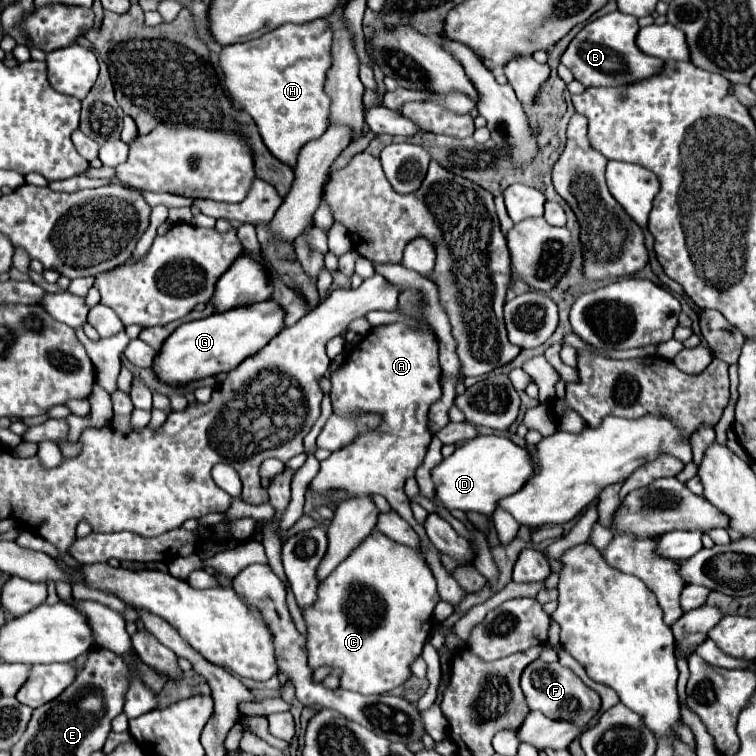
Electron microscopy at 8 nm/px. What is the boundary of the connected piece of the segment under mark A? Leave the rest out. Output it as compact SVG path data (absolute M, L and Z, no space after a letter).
M385 324L373 328L363 340L349 352L345 364L331 376L331 400L337 414L355 414L363 410L379 412L385 422L371 434L361 434L355 444L333 452L321 462L319 474L311 480L311 488L317 492L329 488L347 490L349 496L361 494L383 494L391 508L399 512L423 538L427 564L437 560L437 570L431 568L437 580L437 592L441 600L453 606L461 602L465 592L451 578L439 560L439 552L431 546L425 528L413 520L409 500L403 492L407 478L415 474L415 468L423 462L425 450L433 438L429 430L429 408L441 398L439 384L439 360L437 360L437 338L425 324L421 330L411 330L405 324Z

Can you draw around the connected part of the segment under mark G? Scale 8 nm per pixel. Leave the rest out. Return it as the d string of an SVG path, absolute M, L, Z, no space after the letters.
M265 300L182 324L163 342L153 360L153 372L167 386L185 386L195 380L229 372L279 334L283 316L283 310L273 300Z

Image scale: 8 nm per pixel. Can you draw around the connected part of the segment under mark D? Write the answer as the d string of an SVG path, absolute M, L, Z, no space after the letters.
M477 436L459 446L449 458L443 458L431 472L439 502L447 510L479 512L491 516L497 500L517 492L533 474L527 452L503 436Z

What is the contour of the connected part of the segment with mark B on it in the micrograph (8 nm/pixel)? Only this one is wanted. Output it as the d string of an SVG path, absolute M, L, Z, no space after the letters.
M609 12L581 28L581 32L571 40L569 48L561 56L561 64L565 64L575 80L579 80L583 86L595 86L595 88L609 88L609 86L629 86L641 80L647 80L657 76L665 64L659 58L647 56L639 50L635 44L635 36L639 32L637 18L627 16L623 12Z

